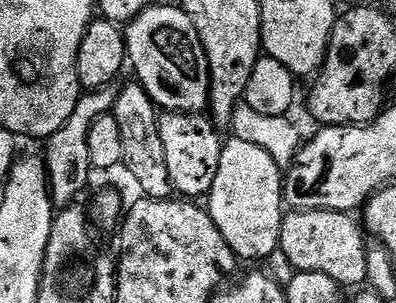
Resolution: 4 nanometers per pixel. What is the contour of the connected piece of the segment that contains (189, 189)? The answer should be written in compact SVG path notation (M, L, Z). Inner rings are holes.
M164 112L158 123L162 154L173 193L184 198L207 197L208 191L214 186L220 165L221 133L207 115L198 112Z

